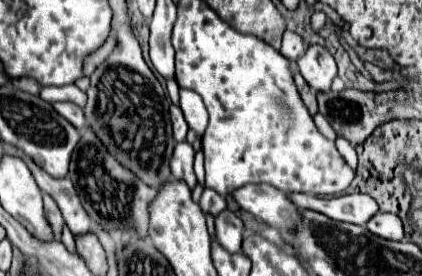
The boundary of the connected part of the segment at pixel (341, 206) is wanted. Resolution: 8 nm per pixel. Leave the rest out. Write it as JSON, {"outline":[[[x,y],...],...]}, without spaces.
{"outline":[[[289,194],[289,200],[293,200],[297,208],[311,208],[329,216],[331,220],[351,222],[359,226],[367,224],[367,220],[379,212],[377,202],[365,194],[345,194],[331,200],[309,196],[309,194]]]}

